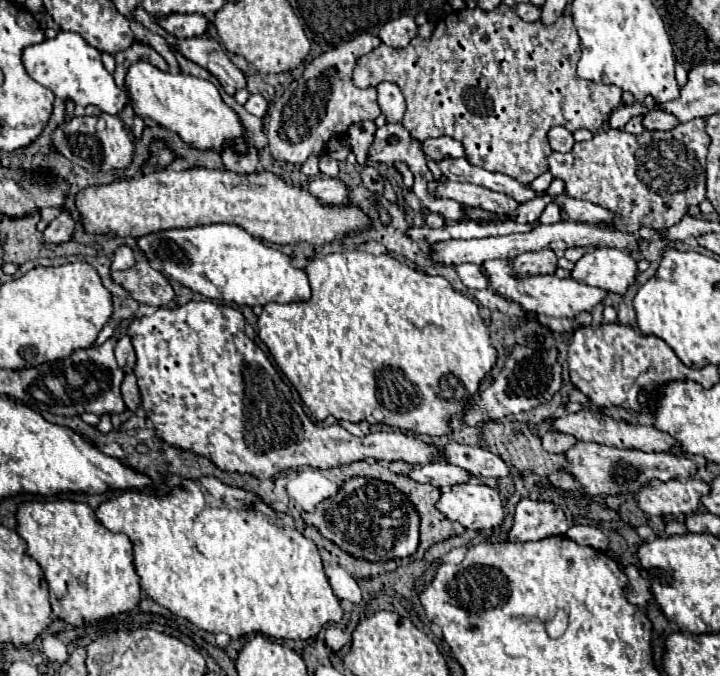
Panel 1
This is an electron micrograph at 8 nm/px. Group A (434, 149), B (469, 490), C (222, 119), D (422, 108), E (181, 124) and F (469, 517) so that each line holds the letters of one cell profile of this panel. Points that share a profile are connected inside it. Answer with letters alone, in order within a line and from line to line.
A
B F
C E
D

